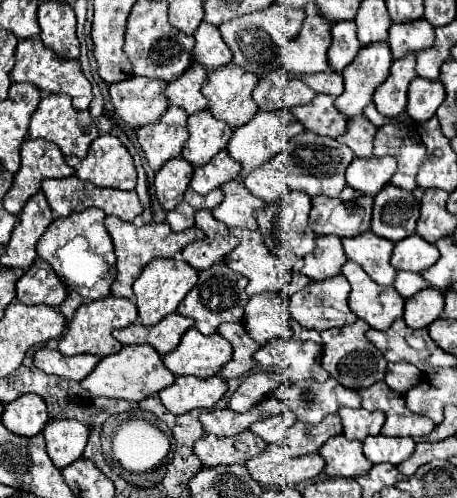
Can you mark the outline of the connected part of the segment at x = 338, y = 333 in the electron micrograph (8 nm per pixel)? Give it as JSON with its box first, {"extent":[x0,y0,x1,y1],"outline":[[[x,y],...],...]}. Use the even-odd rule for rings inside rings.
{"extent":[321,321,385,389],"outline":[[[355,321],[353,325],[333,327],[321,333],[323,337],[323,359],[321,367],[329,373],[329,377],[337,379],[341,385],[349,389],[367,389],[375,385],[377,381],[383,381],[385,377],[385,357],[379,353],[379,349],[367,339],[369,325],[365,321]]]}

